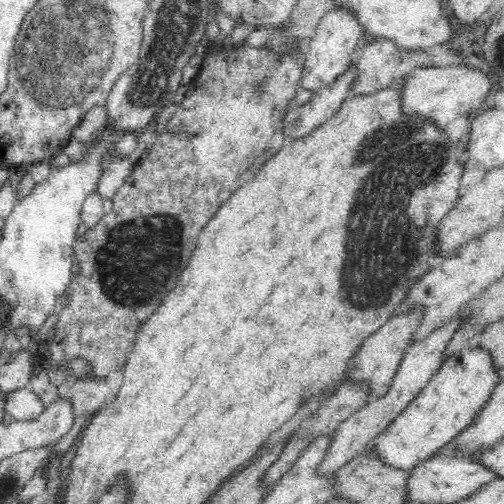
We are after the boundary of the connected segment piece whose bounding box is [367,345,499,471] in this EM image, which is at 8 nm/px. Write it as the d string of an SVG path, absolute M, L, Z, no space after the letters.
M475 345L448 356L428 384L392 420L386 430L371 441L367 451L385 466L411 471L436 455L444 445L452 443L464 427L472 422L499 381L498 374L489 354Z

